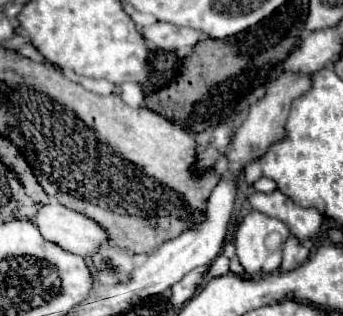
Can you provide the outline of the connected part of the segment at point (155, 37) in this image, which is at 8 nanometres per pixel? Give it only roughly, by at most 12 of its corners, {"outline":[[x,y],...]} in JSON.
{"outline":[[160,22],[143,27],[157,50],[187,56],[200,40],[193,28]]}

